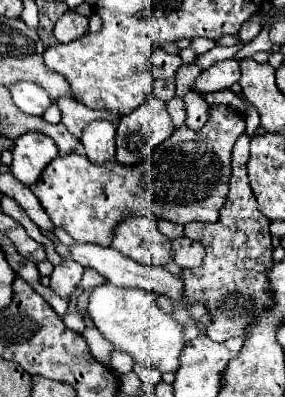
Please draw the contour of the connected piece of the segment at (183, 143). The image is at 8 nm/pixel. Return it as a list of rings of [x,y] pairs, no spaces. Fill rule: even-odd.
[[[225,105],[211,107],[209,121],[199,129],[175,129],[149,159],[125,167],[117,161],[107,165],[93,165],[85,155],[69,153],[55,157],[47,165],[39,185],[33,193],[55,223],[63,227],[75,241],[97,243],[109,247],[115,227],[127,217],[155,215],[179,225],[193,221],[215,223],[223,201],[227,201],[231,177],[231,149],[239,135],[245,133],[245,117],[227,109]]]

